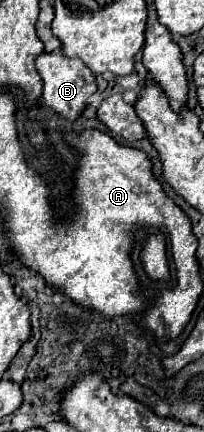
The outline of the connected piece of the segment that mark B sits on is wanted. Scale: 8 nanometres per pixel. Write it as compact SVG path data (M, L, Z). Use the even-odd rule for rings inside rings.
M42 53L36 59L36 69L44 81L44 95L42 95L42 103L50 109L56 111L58 117L66 119L66 121L76 121L82 111L86 109L86 105L90 103L90 95L94 95L98 91L96 85L96 77L92 75L92 71L88 71L88 67L84 67L84 63L80 63L80 59L68 59L66 55L58 53Z

